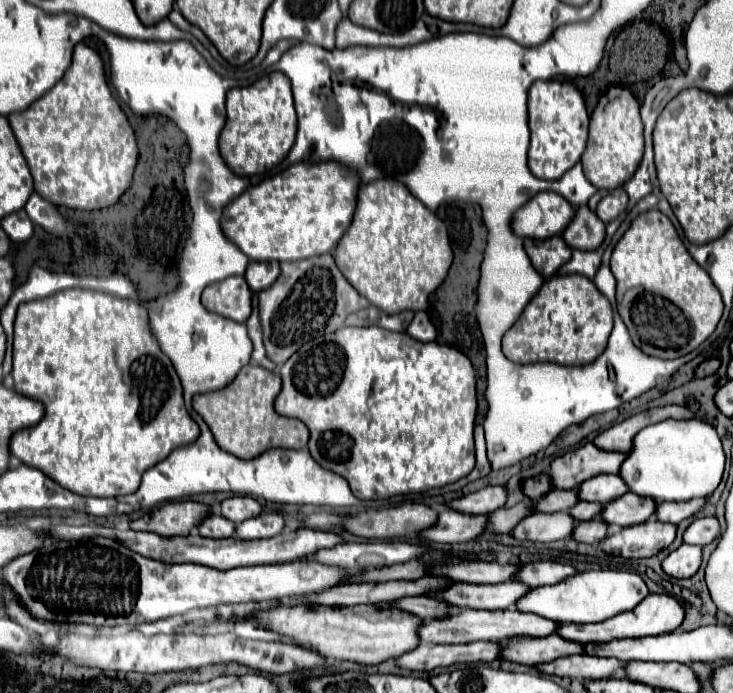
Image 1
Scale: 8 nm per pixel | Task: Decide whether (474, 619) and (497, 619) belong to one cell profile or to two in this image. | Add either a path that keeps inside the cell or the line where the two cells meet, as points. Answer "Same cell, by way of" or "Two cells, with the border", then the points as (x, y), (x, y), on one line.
Same cell, by way of (486, 619)

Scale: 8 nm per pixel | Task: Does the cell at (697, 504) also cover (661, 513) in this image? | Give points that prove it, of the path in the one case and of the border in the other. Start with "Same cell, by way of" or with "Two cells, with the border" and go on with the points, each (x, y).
Same cell, by way of (679, 509)

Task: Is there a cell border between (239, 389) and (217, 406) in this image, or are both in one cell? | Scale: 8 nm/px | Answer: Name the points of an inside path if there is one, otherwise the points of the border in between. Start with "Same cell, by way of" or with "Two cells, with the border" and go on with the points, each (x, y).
Same cell, by way of (224, 392)

